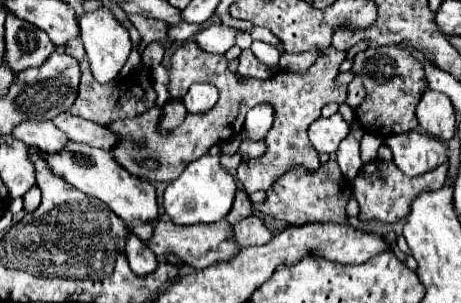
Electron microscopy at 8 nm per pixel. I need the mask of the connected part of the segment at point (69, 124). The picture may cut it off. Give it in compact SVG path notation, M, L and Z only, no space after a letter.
M70 111L56 115L56 119L52 119L52 123L58 129L62 129L76 143L88 143L90 147L104 149L104 151L108 151L116 143L116 137L106 127L80 119L78 115L72 115Z

